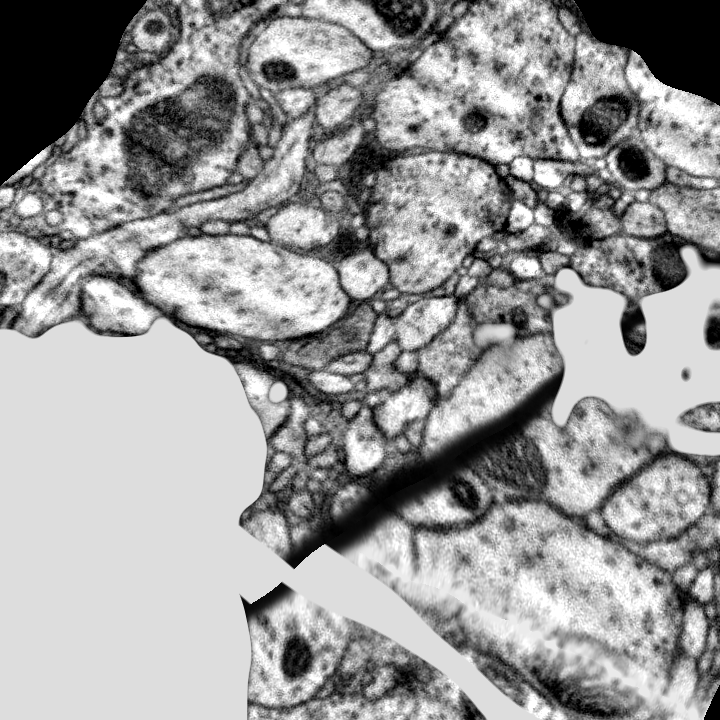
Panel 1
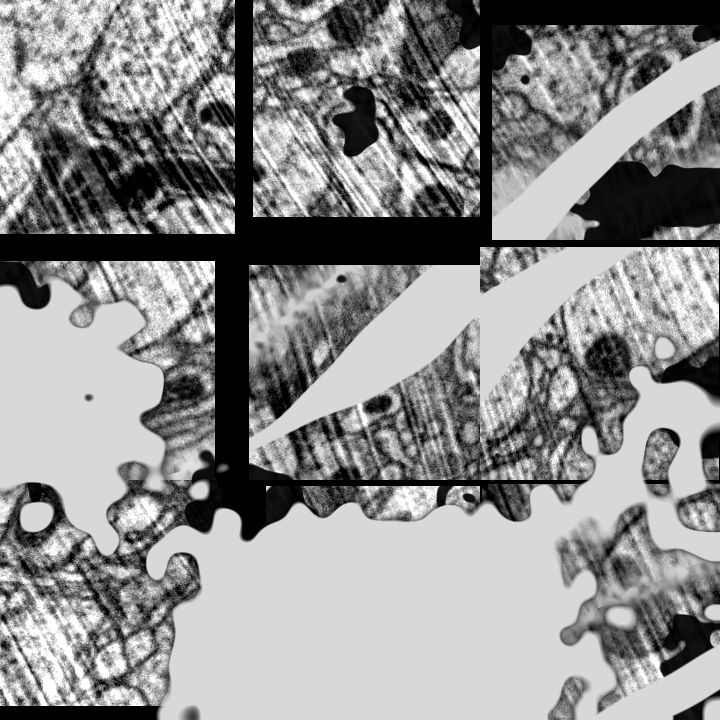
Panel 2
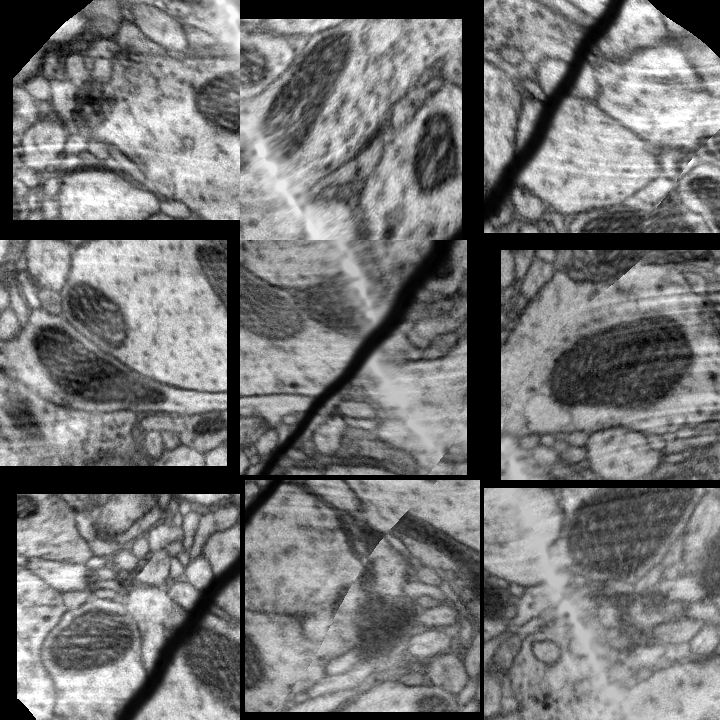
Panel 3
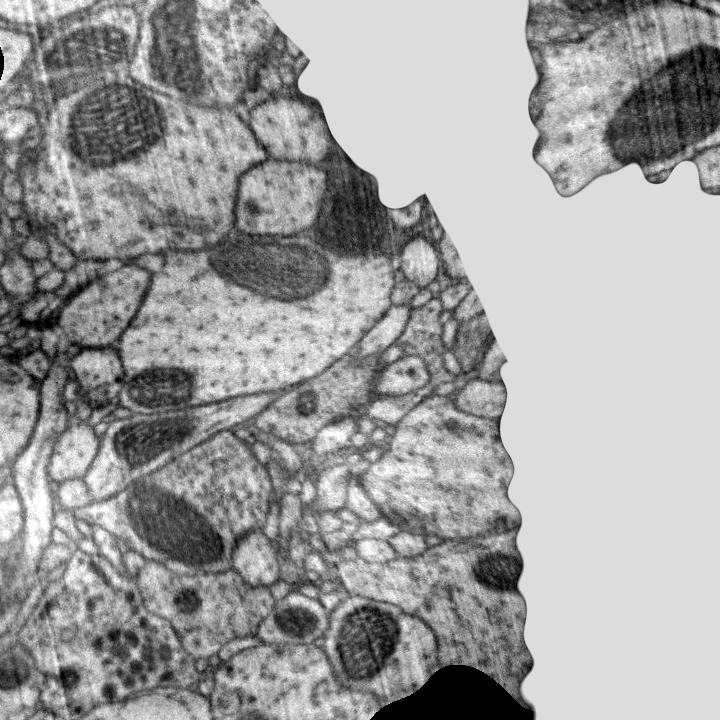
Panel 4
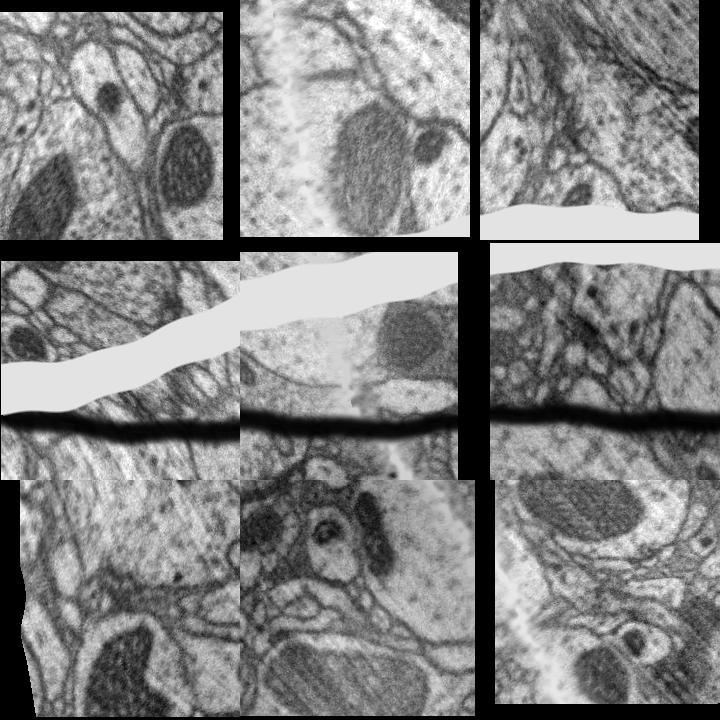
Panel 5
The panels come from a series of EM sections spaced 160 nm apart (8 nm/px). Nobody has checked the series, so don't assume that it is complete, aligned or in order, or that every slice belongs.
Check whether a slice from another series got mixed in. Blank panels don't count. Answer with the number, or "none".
none

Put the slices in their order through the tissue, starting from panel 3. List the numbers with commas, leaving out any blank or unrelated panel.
3, 4, 1, 5, 2

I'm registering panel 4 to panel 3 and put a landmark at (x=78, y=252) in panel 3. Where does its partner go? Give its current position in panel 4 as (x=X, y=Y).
(x=116, y=353)

